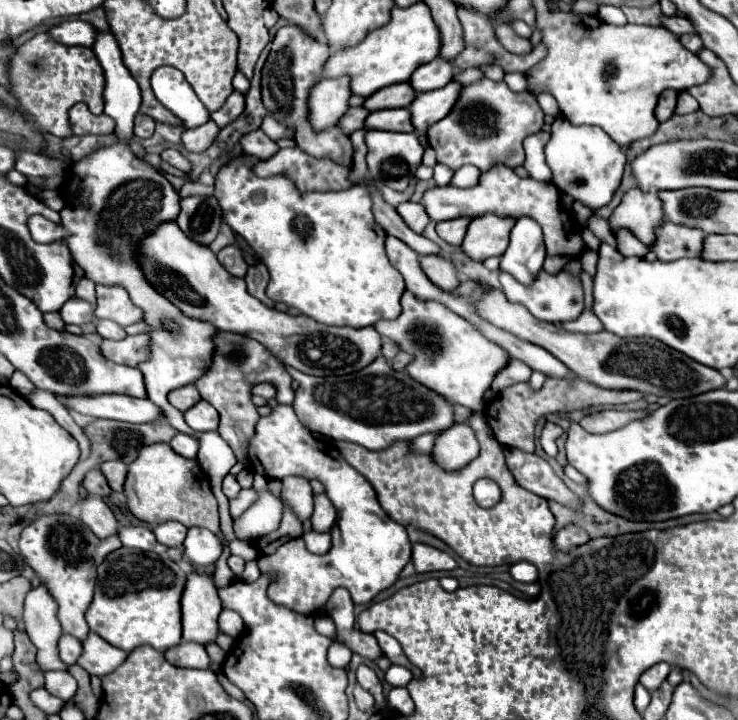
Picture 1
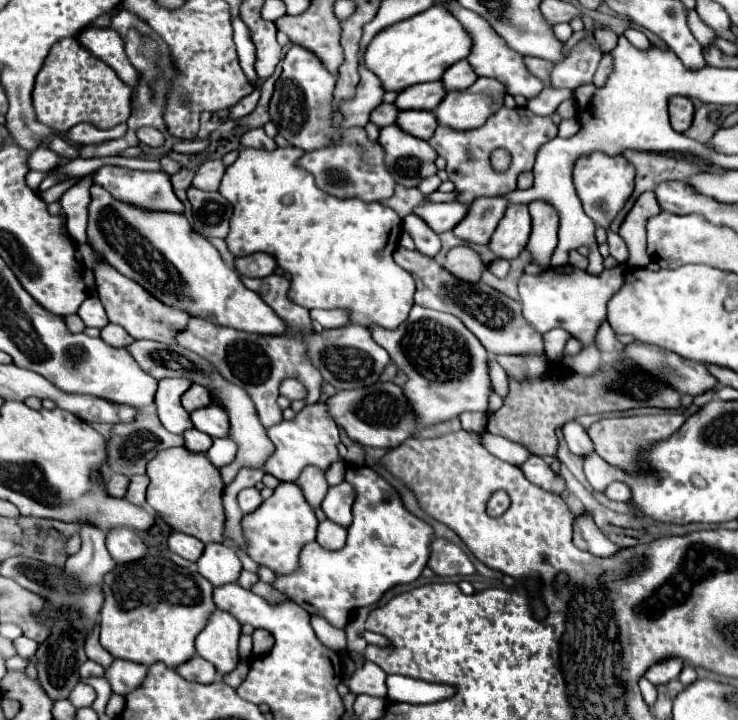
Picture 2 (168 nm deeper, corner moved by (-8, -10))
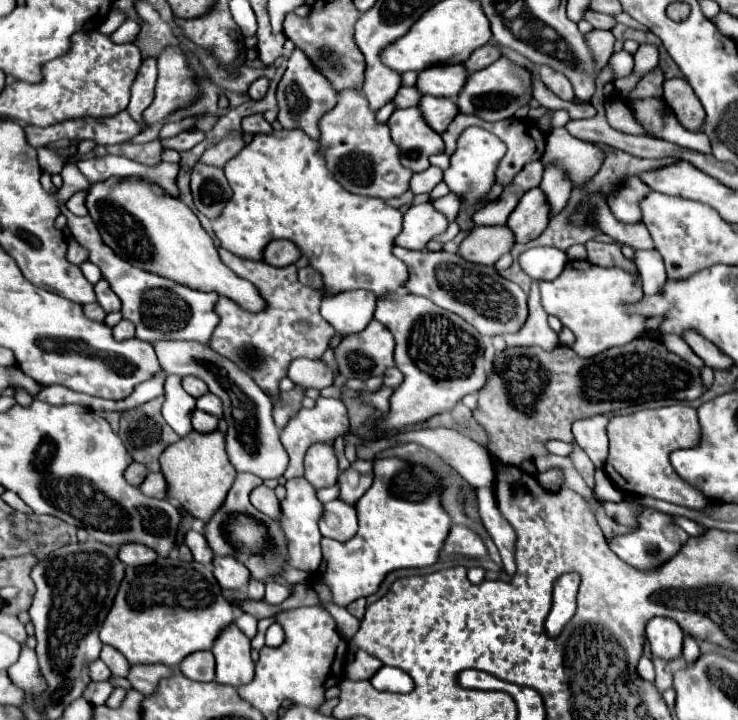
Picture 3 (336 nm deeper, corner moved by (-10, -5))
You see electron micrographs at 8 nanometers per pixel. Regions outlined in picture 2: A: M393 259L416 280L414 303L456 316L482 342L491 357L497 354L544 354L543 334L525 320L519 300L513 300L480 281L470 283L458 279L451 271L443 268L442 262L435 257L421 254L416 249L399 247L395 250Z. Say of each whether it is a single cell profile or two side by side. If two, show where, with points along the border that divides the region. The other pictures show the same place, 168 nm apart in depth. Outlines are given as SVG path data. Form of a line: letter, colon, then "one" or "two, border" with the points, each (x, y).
A: one

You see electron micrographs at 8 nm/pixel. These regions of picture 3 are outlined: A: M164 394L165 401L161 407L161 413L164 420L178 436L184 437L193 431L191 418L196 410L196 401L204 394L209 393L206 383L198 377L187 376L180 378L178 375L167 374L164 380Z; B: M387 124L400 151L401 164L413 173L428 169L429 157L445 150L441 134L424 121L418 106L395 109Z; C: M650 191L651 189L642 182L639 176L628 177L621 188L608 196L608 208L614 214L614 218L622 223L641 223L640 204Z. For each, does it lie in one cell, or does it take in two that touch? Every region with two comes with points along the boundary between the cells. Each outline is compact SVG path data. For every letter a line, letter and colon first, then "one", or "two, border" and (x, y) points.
A: two, border (182, 378), (182, 387), (196, 400)
B: one
C: one

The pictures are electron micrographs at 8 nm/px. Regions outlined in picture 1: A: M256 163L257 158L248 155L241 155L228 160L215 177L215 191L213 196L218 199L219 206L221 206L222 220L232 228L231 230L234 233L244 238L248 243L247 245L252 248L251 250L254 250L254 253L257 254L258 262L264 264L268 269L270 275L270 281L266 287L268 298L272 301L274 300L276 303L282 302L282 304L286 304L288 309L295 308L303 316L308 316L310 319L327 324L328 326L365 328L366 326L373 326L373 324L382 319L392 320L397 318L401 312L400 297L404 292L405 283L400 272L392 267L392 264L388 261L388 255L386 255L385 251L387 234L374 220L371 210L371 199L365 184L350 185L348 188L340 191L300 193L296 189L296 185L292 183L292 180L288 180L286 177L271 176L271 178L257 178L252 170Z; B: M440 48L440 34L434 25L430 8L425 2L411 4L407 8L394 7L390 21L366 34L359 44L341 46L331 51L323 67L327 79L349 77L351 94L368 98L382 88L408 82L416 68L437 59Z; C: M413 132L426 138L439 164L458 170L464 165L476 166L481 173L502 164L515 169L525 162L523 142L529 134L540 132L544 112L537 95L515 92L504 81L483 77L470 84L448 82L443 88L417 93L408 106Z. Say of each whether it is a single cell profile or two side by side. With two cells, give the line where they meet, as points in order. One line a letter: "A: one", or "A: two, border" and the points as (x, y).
A: one
B: one
C: two, border (462, 85), (448, 113), (427, 130), (426, 137)

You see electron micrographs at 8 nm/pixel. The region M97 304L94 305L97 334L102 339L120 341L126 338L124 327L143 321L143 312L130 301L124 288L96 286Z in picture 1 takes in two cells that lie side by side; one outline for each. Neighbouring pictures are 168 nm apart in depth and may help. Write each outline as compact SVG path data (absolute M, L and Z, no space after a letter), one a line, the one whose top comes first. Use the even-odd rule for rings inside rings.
M96 286L97 304L94 305L95 320L111 320L119 326L127 327L143 321L143 312L130 301L124 288Z
M97 319L96 323L97 334L99 334L102 339L120 341L126 338L126 331L124 331L124 327L119 326L116 324L116 322L112 322L111 320Z

